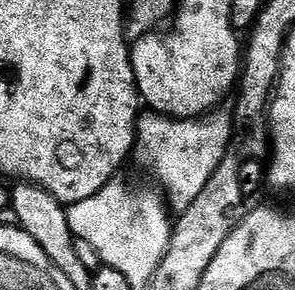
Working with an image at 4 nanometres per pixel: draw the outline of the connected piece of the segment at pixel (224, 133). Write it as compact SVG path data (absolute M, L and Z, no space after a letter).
M221 106L207 112L205 116L196 117L194 120L175 120L173 116L164 116L161 112L151 110L145 111L137 119L134 160L137 160L141 168L150 175L157 176L160 179L160 184L164 187L166 196L171 206L175 209L175 213L179 214L190 208L194 199L198 198L199 194L202 194L203 188L206 187L206 182L210 182L214 170L218 170L222 158L226 158L226 154L233 147L233 115L234 112L231 107Z

